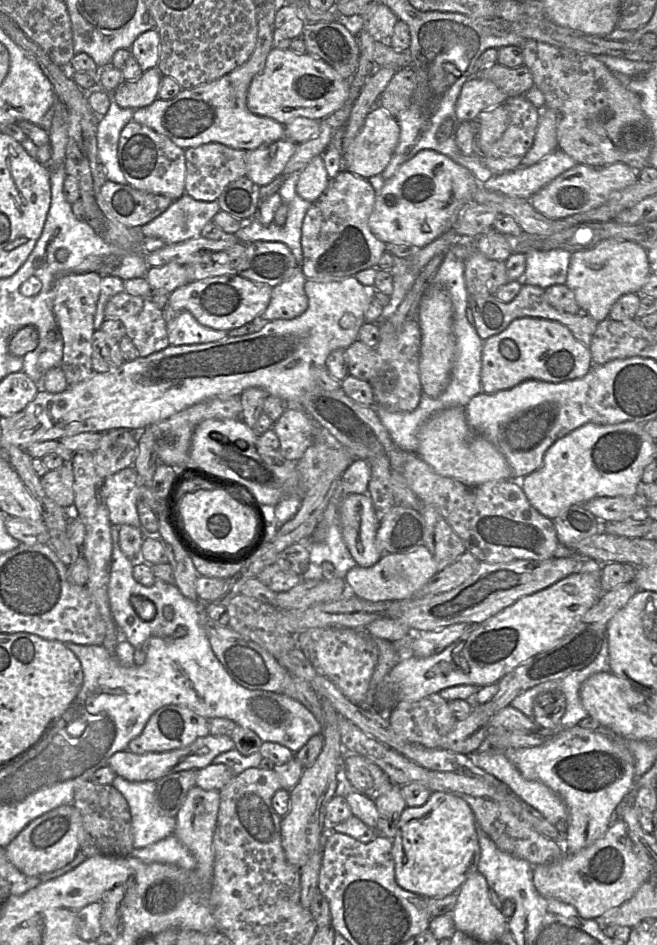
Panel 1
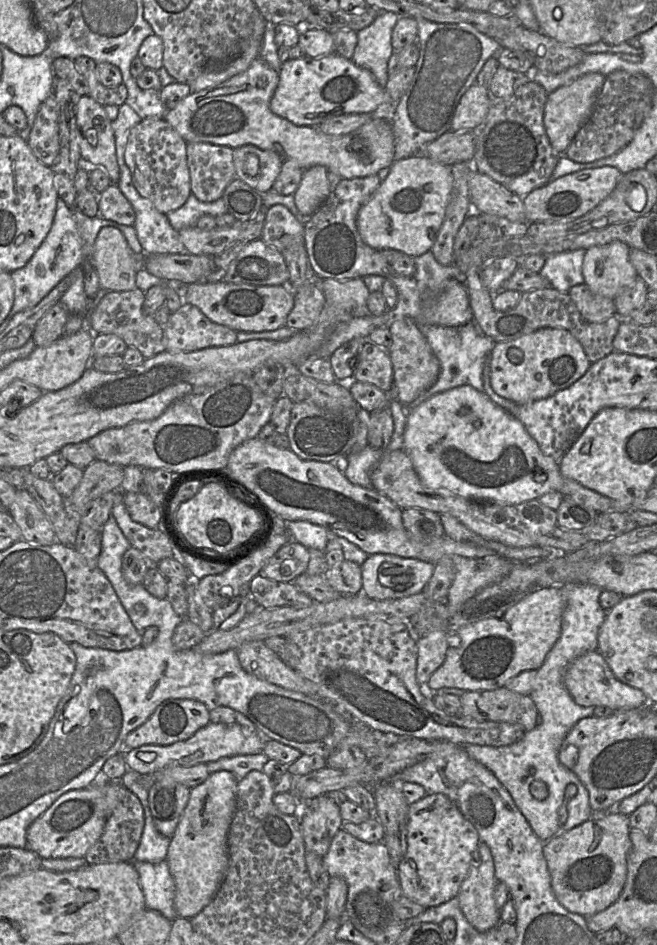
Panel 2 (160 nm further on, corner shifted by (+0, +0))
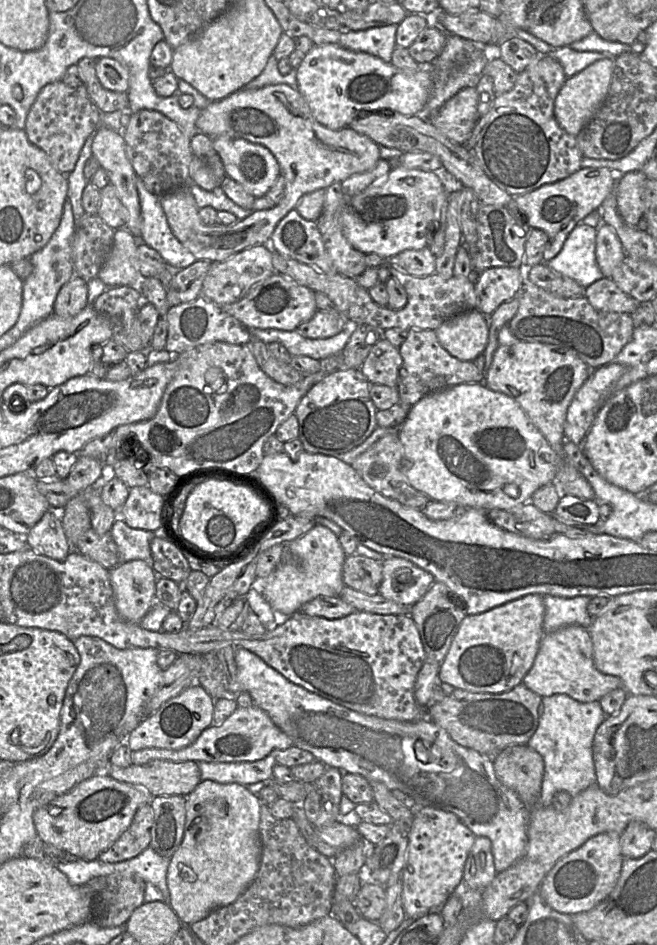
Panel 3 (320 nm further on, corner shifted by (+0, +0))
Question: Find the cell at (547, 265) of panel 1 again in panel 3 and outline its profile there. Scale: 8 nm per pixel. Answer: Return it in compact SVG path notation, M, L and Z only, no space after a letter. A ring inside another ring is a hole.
M579 223L569 234L558 255L547 263L547 267L575 280L584 288L603 278L595 254L597 229Z

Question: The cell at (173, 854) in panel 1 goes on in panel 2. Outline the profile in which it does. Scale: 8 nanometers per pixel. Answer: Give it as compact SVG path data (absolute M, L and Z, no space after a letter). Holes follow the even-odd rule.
M167 861L132 863L140 877L146 909L158 911L170 921L177 918L174 909L175 883Z

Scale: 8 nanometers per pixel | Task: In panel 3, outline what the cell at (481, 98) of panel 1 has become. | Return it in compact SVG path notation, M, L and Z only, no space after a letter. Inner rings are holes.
M466 87L451 97L430 122L450 141L464 145L477 124L477 106L477 90L474 87Z

